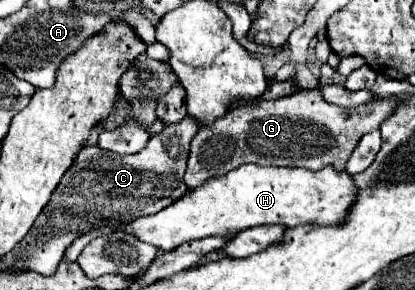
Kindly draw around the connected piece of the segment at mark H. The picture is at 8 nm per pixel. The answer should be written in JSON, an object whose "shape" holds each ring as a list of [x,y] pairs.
{"shape":[[[250,163],[206,181],[198,189],[188,191],[182,199],[174,201],[170,207],[162,209],[158,215],[140,217],[122,229],[162,251],[174,251],[182,243],[194,239],[236,235],[248,227],[264,223],[280,223],[284,227],[306,223],[332,227],[344,223],[346,211],[350,211],[356,195],[358,189],[352,183],[352,175],[338,173],[332,167],[308,171],[296,167],[260,167]]]}

